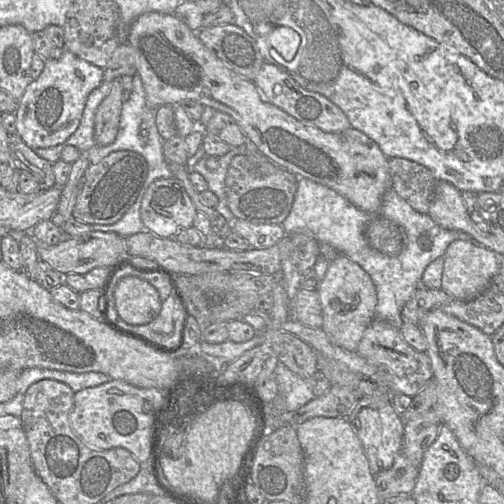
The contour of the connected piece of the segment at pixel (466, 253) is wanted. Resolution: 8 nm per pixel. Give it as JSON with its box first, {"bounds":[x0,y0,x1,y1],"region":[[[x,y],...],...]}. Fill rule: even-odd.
{"bounds":[441,240,501,301],"region":[[[455,240],[449,244],[443,255],[443,272],[441,278],[441,289],[452,297],[471,301],[481,294],[501,265],[501,257],[483,245],[465,241]]]}

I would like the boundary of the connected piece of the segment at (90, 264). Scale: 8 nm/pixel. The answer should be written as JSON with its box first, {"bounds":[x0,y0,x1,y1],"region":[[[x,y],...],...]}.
{"bounds":[38,231,131,274],"region":[[[93,231],[84,235],[67,237],[53,246],[43,246],[38,243],[39,260],[46,262],[61,274],[84,274],[94,268],[109,267],[119,269],[131,264],[125,237],[116,233]]]}

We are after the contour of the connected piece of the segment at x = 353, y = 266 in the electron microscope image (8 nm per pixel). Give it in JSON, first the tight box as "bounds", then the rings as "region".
{"bounds":[316,255,377,351],"region":[[[338,255],[330,261],[327,272],[316,290],[322,306],[321,328],[328,339],[343,349],[357,351],[364,331],[375,318],[377,294],[369,274],[346,255]]]}

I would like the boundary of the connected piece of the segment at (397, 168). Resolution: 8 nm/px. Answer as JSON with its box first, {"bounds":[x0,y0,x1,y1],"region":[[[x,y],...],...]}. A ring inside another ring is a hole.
{"bounds":[388,157,437,213],"region":[[[391,157],[388,159],[393,189],[414,210],[428,213],[437,179],[425,166],[414,161]]]}

